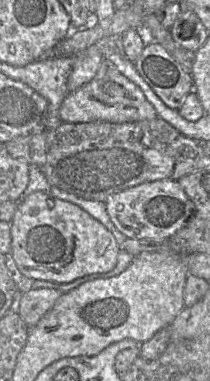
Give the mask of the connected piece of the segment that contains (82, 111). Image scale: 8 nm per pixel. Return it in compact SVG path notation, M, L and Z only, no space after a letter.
M103 57L95 77L87 84L67 94L60 106L59 117L62 122L70 123L127 123L153 120L158 115L142 90L126 78L109 58Z

